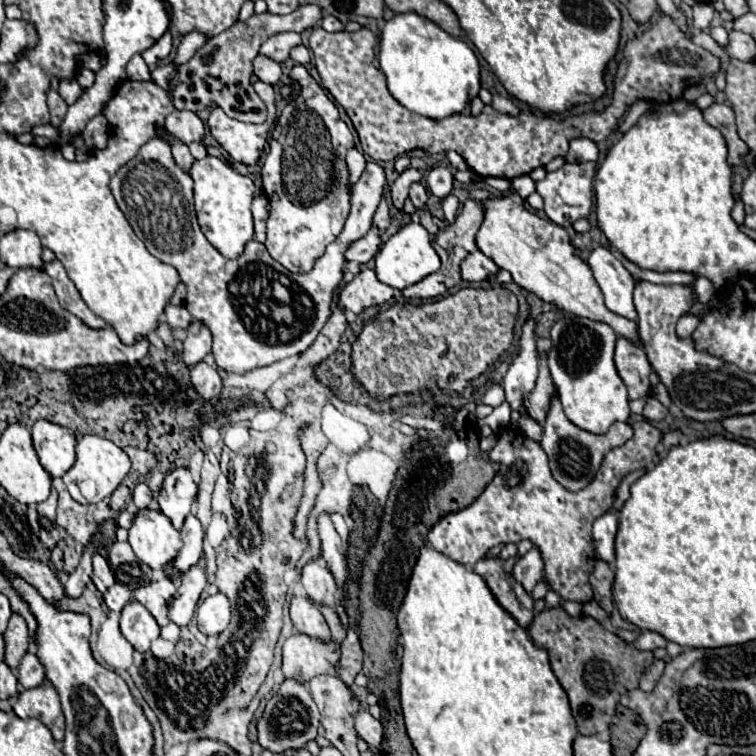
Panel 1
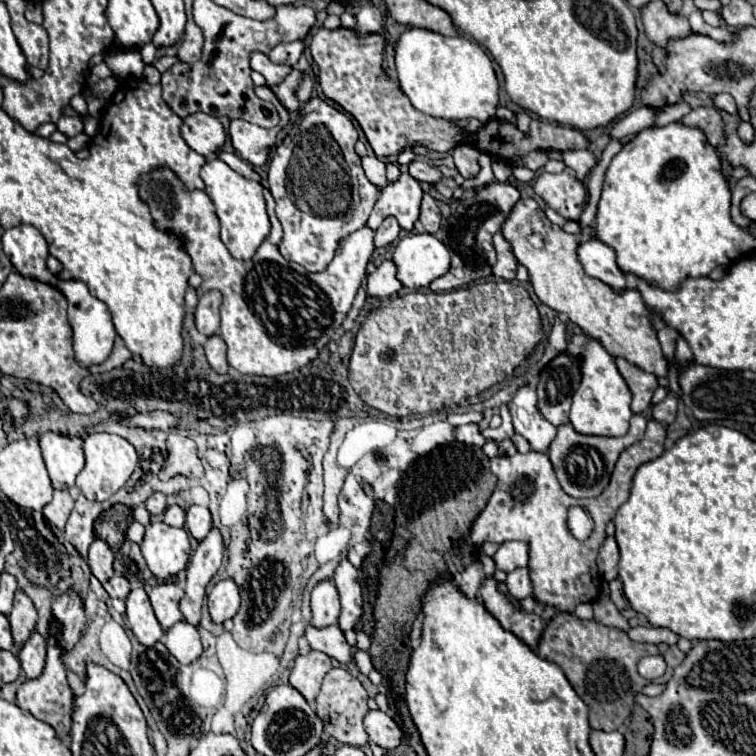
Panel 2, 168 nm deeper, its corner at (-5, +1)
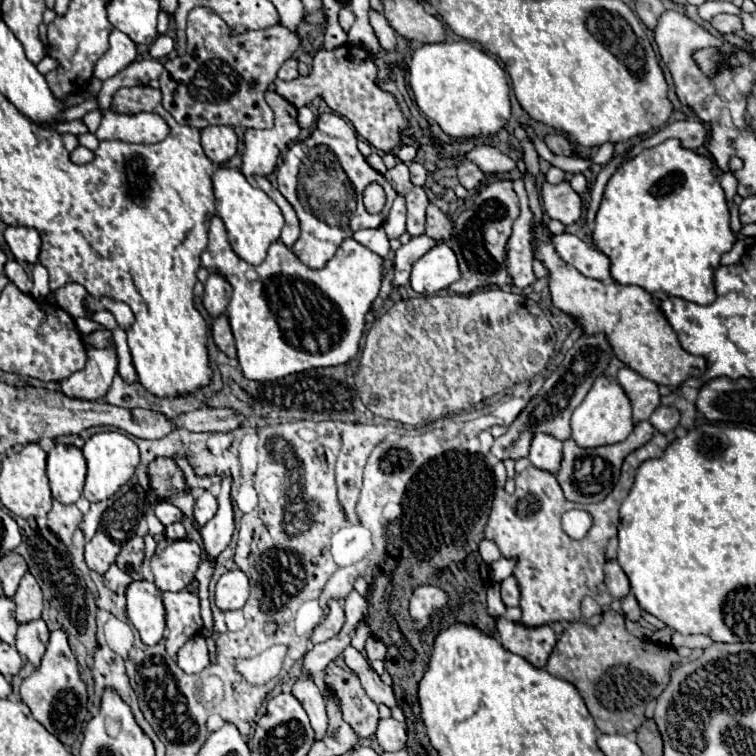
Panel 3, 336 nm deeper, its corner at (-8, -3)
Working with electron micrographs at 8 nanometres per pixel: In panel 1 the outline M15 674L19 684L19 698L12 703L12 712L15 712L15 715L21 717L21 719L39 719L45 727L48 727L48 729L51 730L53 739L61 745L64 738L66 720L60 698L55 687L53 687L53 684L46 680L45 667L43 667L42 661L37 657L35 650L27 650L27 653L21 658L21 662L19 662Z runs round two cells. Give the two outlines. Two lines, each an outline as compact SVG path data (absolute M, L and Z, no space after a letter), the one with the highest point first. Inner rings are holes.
M28 649L27 653L23 655L15 674L17 676L19 689L22 690L39 687L39 685L47 681L45 667L43 667L42 661L39 660L39 657L37 657L33 649Z
M44 682L33 689L19 689L18 699L12 703L12 712L21 719L39 719L51 730L53 739L62 744L66 720L59 695L51 682Z

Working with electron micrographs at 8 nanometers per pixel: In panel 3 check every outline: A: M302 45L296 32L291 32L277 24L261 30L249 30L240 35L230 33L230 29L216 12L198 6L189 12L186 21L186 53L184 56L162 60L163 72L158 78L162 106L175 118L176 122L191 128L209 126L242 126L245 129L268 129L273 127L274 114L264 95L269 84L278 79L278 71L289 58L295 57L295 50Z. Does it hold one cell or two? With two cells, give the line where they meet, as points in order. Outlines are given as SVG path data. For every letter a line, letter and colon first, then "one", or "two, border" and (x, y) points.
A: one

